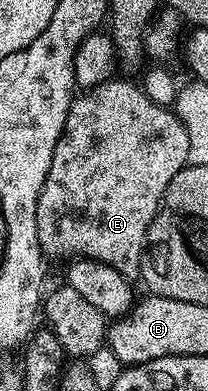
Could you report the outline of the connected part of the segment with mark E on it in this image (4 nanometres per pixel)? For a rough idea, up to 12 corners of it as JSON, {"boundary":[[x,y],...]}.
{"boundary":[[78,92],[39,191],[46,258],[141,275],[187,127]]}

